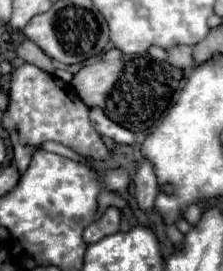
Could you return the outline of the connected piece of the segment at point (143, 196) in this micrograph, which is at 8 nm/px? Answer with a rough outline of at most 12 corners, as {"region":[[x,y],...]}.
{"region":[[150,161],[134,175],[134,195],[142,211],[154,209],[158,195]]}

